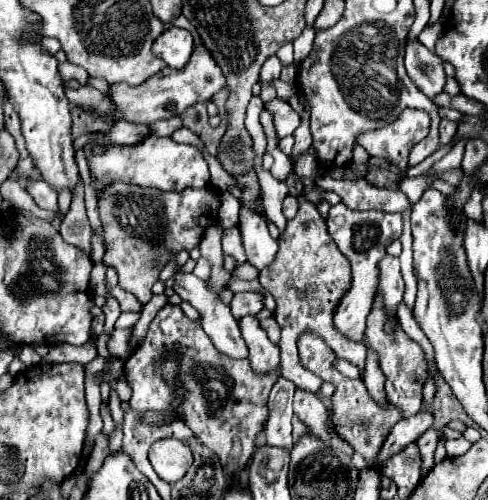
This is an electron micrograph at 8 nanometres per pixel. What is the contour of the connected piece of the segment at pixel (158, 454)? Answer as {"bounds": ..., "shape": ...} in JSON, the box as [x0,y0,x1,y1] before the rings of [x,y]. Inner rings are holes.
{"bounds":[149,438,193,484],"shape":[[[167,438],[167,440],[157,440],[151,446],[149,462],[153,470],[159,474],[159,478],[163,478],[169,484],[175,484],[185,476],[185,472],[193,464],[193,456],[185,442]]]}

